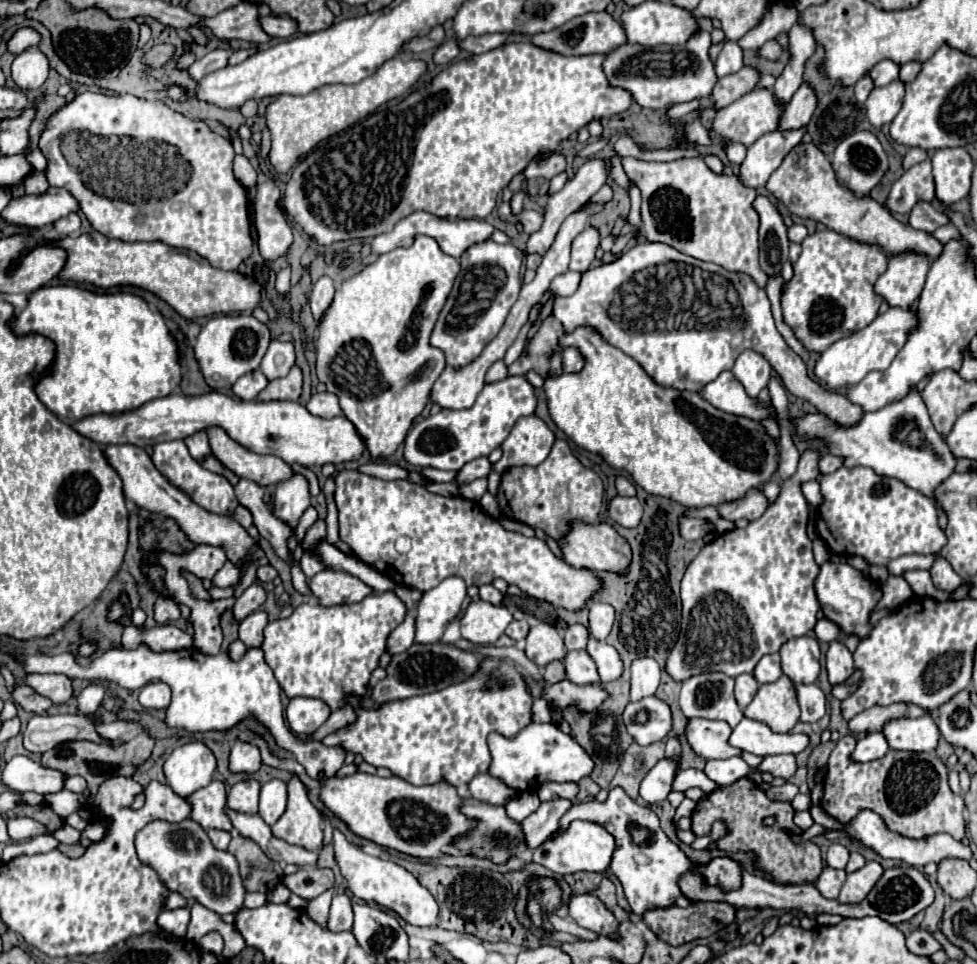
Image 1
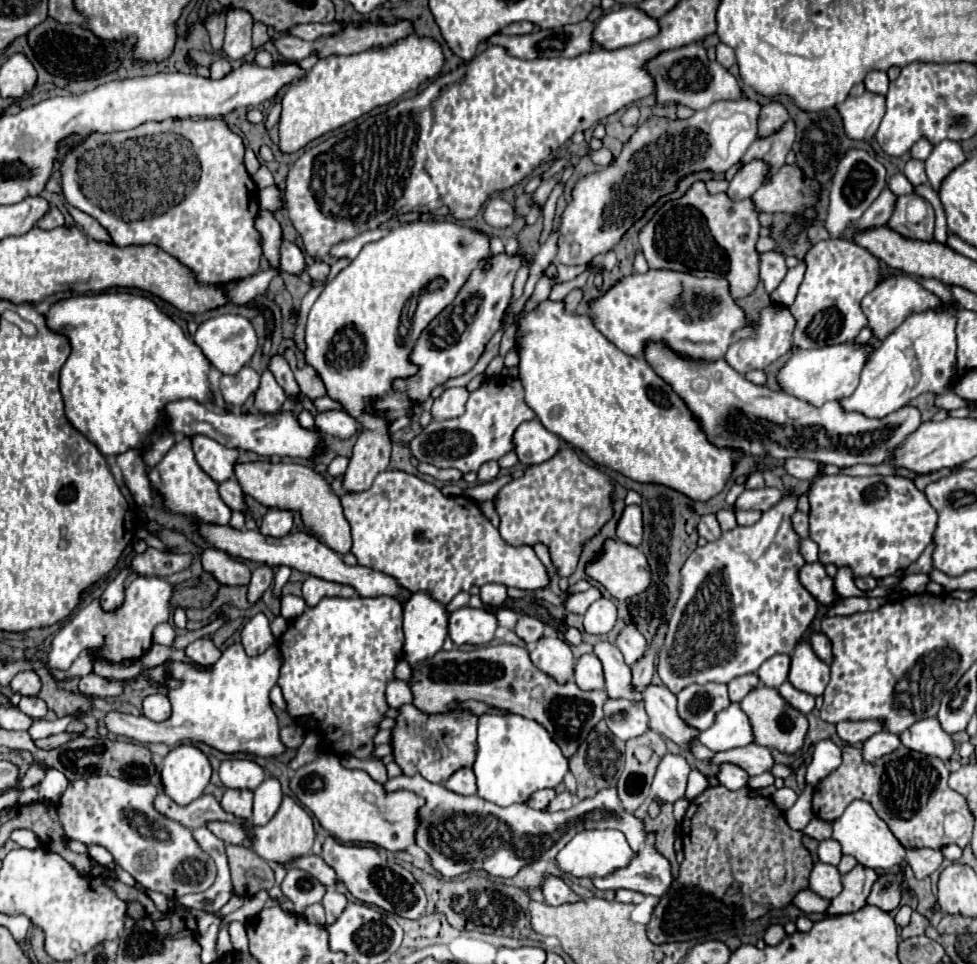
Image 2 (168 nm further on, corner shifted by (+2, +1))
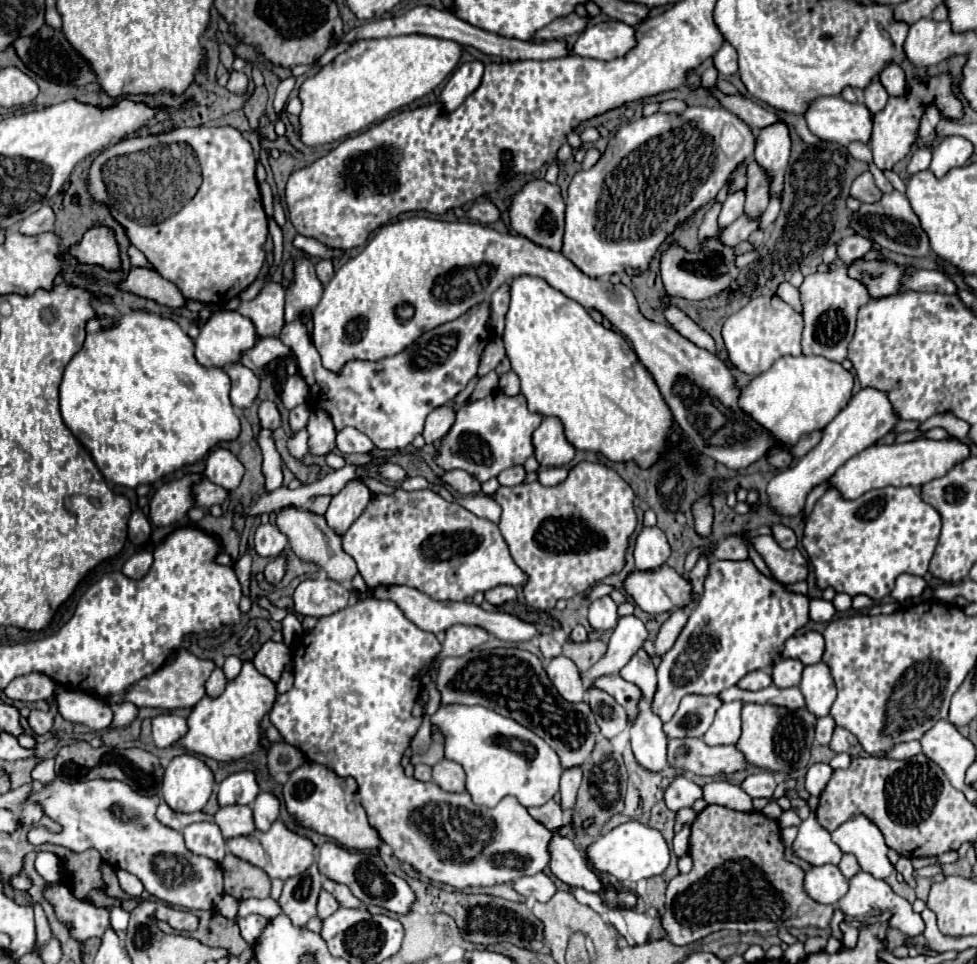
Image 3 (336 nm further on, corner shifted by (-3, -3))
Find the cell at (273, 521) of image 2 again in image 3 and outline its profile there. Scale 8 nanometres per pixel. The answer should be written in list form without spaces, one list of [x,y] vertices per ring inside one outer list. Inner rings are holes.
[[[261,524],[255,530],[253,546],[255,546],[255,552],[263,558],[279,556],[283,552],[283,548],[287,546],[287,536],[281,534],[275,524]]]

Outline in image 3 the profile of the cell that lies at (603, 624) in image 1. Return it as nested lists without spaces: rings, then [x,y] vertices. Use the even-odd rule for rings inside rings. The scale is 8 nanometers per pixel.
[[[603,596],[591,602],[589,606],[589,624],[593,630],[611,630],[617,624],[617,604],[611,596]]]

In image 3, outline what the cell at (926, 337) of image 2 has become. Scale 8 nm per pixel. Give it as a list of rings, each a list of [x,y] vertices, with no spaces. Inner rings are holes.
[[[863,388],[859,390],[851,402],[835,416],[833,422],[829,422],[829,426],[823,430],[823,438],[821,442],[803,458],[799,458],[797,462],[793,462],[793,466],[789,466],[787,470],[779,472],[769,484],[767,484],[767,504],[773,510],[775,516],[779,518],[795,518],[799,516],[799,512],[805,506],[805,498],[807,494],[823,484],[827,478],[831,478],[835,474],[835,470],[845,464],[851,456],[859,454],[861,450],[873,446],[879,438],[883,438],[893,424],[897,422],[895,412],[891,410],[891,402],[887,398],[885,392],[875,390],[875,388]]]

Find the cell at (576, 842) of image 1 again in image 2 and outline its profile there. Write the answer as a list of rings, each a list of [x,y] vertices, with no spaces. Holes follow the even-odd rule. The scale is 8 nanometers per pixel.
[[[584,830],[578,832],[558,854],[556,864],[564,874],[576,876],[576,878],[594,878],[594,876],[606,876],[618,868],[628,866],[628,862],[636,854],[632,852],[626,836],[618,830]]]

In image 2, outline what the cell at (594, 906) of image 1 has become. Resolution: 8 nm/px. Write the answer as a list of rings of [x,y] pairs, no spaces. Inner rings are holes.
[[[556,876],[544,878],[542,892],[550,906],[562,906],[564,902],[580,902],[580,896],[574,890],[570,890],[570,886],[564,880]]]

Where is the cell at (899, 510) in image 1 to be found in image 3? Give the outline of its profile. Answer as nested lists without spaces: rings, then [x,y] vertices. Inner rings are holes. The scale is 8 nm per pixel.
[[[913,486],[869,490],[857,500],[845,500],[839,492],[825,492],[803,532],[803,548],[819,590],[833,588],[837,594],[865,594],[871,600],[885,598],[899,574],[925,576],[941,532],[941,516],[921,502]]]

